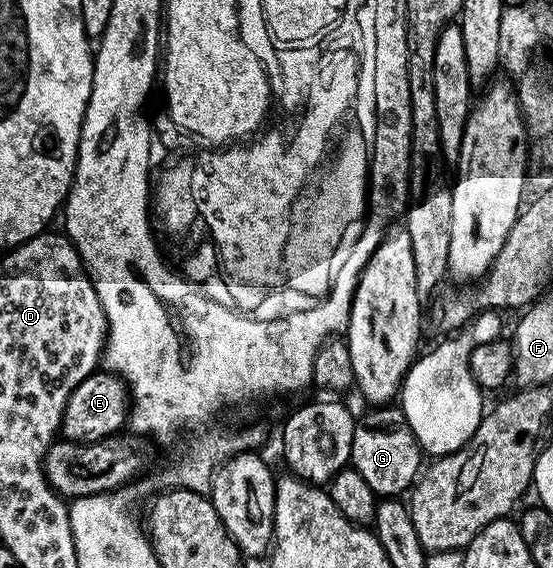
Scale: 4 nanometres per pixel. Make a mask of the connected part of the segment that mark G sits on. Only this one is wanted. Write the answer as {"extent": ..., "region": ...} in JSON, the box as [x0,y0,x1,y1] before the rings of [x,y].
{"extent":[349,404,424,496],"region":[[[386,404],[381,408],[371,410],[374,410],[371,414],[357,419],[352,436],[349,465],[356,472],[360,472],[360,476],[364,476],[364,481],[368,484],[368,488],[372,488],[374,494],[379,496],[405,495],[413,487],[423,469],[424,453],[401,409]]]}

